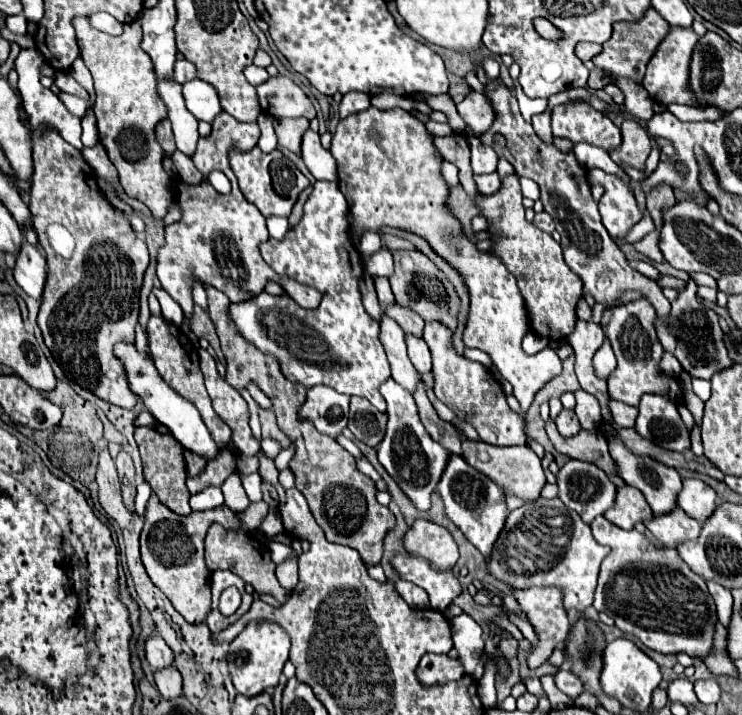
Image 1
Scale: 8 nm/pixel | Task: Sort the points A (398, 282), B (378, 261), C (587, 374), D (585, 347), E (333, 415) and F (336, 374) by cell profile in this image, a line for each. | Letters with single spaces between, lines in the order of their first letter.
A
B
C D
E
F

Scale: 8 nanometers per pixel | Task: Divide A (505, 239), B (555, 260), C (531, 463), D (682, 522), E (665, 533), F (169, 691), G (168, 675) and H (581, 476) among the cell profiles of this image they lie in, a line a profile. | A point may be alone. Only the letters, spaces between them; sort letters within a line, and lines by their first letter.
A B
C
D E
F G
H

